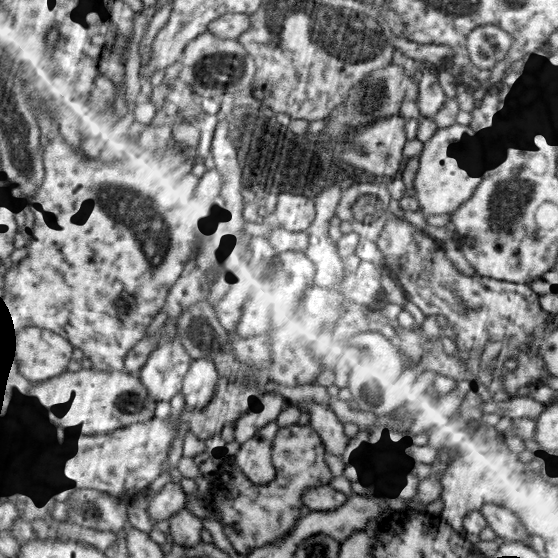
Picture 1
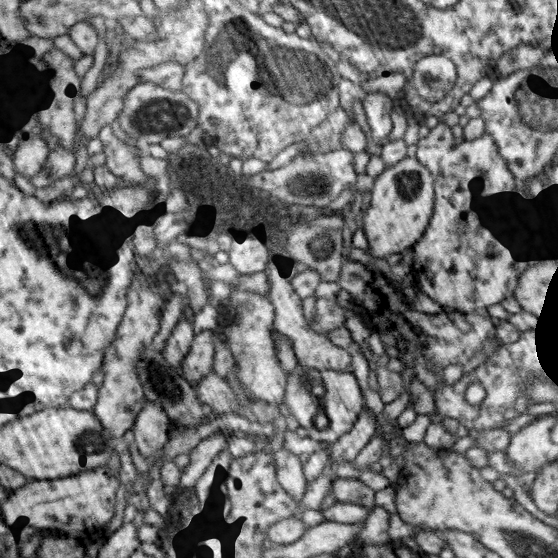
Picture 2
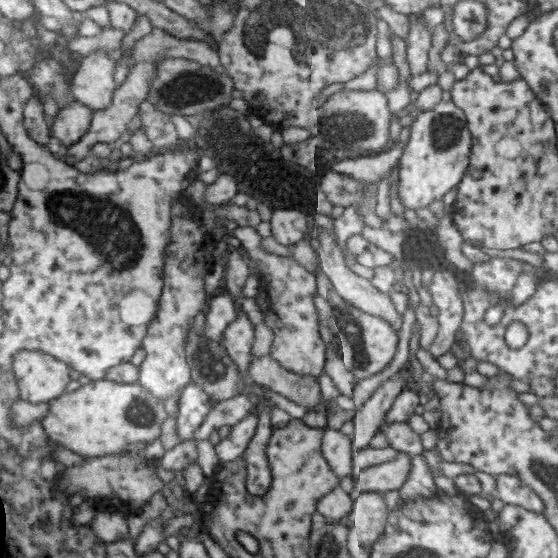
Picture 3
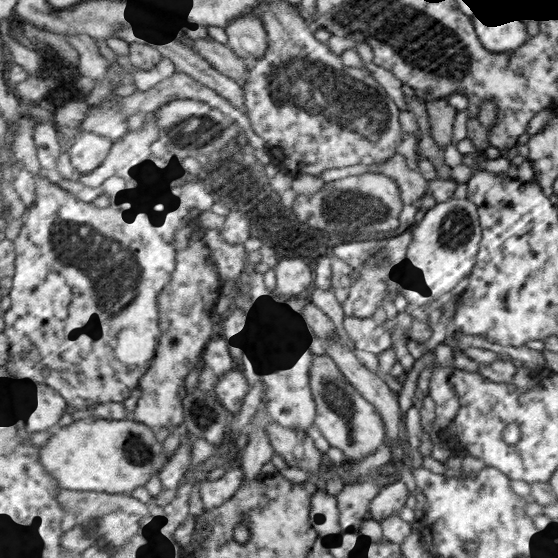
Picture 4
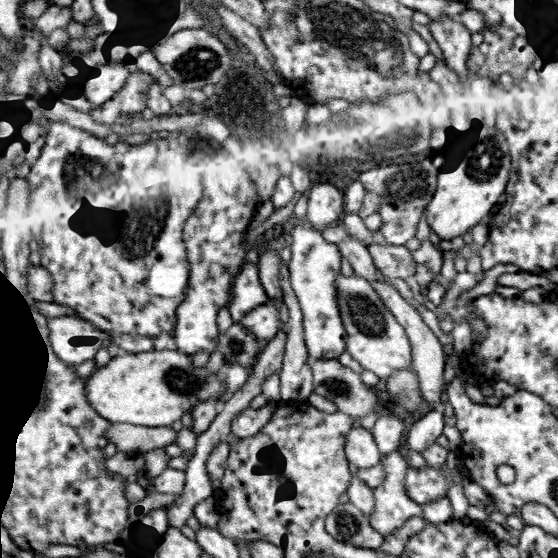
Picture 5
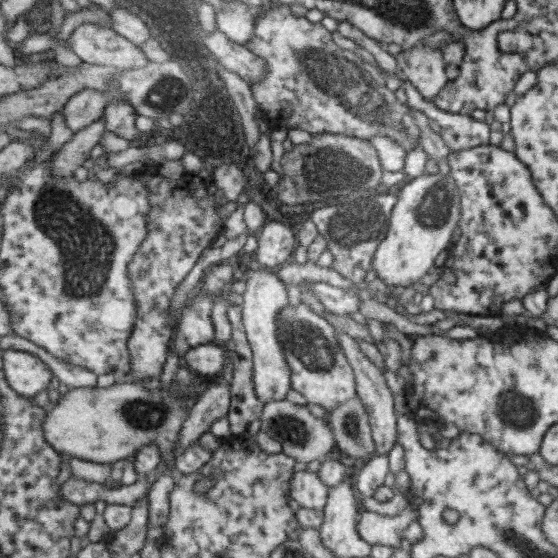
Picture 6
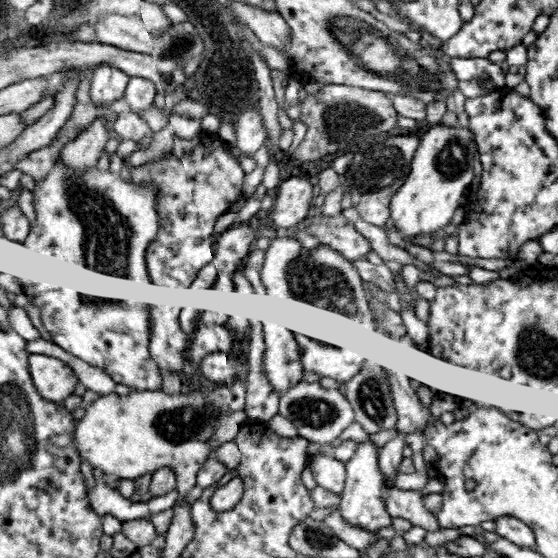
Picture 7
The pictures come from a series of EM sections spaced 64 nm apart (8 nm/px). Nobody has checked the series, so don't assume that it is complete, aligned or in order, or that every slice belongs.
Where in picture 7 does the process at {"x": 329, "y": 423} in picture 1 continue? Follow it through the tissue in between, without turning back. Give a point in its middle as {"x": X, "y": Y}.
{"x": 328, "y": 474}

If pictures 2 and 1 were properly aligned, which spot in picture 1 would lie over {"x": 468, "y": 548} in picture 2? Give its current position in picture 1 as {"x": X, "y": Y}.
{"x": 510, "y": 527}

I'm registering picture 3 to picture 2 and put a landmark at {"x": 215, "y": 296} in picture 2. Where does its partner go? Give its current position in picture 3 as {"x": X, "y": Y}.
{"x": 256, "y": 268}

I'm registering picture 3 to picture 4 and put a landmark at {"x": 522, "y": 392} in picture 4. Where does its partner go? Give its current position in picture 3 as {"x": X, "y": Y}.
{"x": 523, "y": 294}

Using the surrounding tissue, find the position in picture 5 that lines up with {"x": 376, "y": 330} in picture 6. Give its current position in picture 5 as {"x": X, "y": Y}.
{"x": 426, "y": 290}

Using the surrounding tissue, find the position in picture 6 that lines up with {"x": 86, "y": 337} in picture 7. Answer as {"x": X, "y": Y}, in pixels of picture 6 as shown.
{"x": 64, "y": 334}

